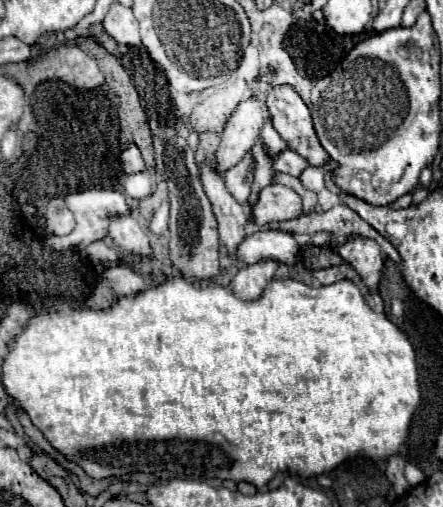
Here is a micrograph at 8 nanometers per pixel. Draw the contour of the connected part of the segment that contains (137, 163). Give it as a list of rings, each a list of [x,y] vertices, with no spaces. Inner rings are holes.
[[[132,144],[132,146],[128,146],[122,154],[120,154],[120,160],[122,160],[122,170],[126,172],[126,174],[134,174],[134,172],[142,172],[146,166],[144,166],[144,162],[142,162],[142,158],[140,158],[140,150]]]

